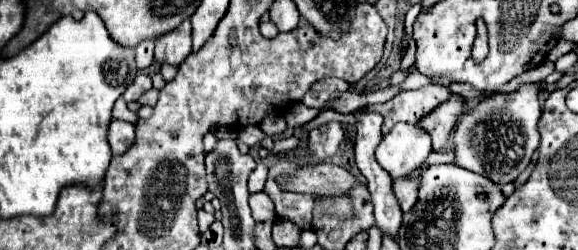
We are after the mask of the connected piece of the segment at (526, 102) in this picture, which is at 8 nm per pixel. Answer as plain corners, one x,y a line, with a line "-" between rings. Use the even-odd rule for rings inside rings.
521,85
513,93
489,95
473,113
461,119
451,137
455,145
455,165
479,173
497,185
513,183
539,147
539,117
537,85

